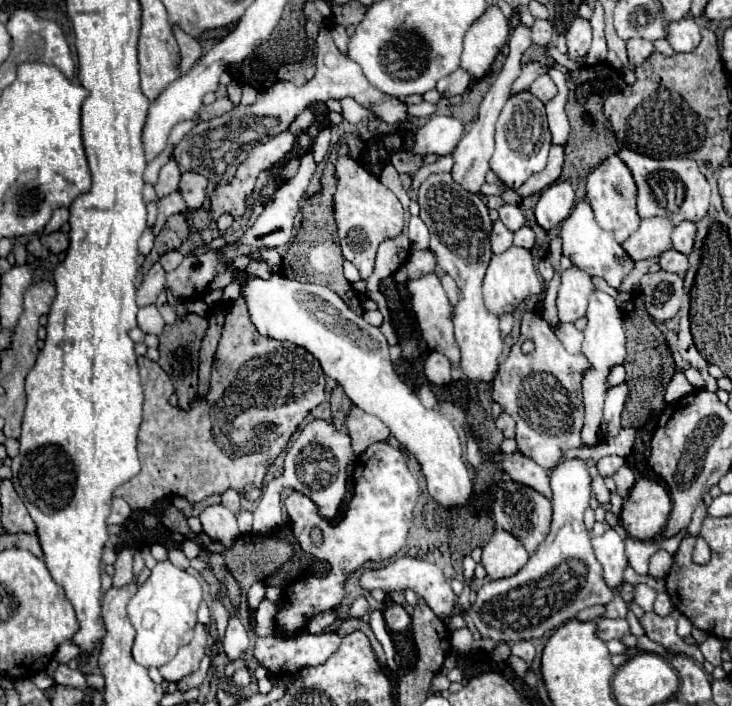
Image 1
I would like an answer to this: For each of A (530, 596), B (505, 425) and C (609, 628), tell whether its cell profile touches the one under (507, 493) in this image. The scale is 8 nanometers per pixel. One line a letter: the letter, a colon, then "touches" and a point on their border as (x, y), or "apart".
A: touches (549, 527)
B: apart
C: apart

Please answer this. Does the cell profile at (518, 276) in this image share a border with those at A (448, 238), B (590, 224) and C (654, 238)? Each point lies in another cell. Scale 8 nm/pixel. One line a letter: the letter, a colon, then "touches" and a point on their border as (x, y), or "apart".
A: touches (482, 289)
B: apart
C: apart

